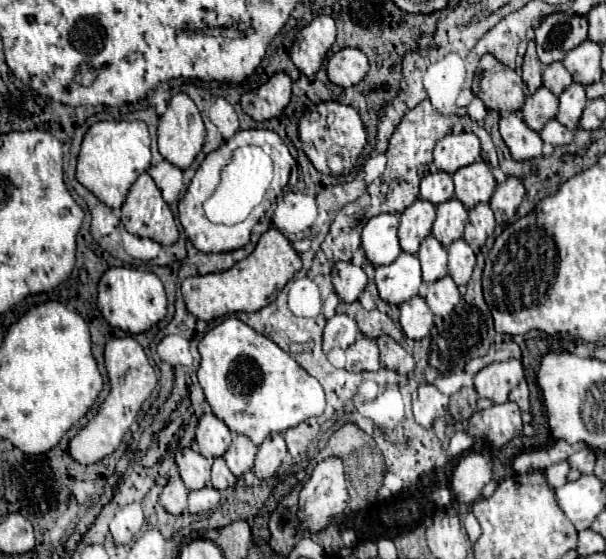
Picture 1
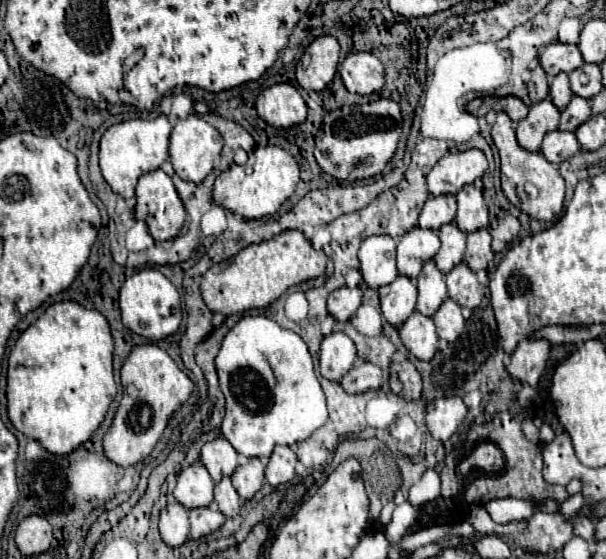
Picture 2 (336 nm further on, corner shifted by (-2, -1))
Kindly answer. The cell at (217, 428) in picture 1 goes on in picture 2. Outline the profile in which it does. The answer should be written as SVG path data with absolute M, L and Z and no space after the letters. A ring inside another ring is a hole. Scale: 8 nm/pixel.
M220 435L214 441L208 441L202 447L202 455L200 461L204 463L204 467L208 469L210 477L214 479L214 483L218 483L224 475L232 475L234 469L238 467L238 453L236 449Z

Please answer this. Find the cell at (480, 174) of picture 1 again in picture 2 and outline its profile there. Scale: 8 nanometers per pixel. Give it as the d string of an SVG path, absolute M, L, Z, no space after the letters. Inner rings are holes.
M466 185L466 189L458 191L456 199L458 199L456 225L464 233L488 227L488 205L480 189L476 189L474 185Z

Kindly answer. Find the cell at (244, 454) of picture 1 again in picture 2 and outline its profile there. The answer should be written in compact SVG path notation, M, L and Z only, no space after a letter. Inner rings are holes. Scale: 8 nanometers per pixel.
M252 457L246 463L238 465L232 475L232 483L238 495L242 497L242 501L254 497L264 483L264 461L258 457Z

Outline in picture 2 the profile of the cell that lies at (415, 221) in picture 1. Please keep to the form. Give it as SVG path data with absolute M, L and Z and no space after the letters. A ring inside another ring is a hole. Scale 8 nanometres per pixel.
M414 227L398 241L398 273L416 279L422 265L440 249L440 239L432 229Z

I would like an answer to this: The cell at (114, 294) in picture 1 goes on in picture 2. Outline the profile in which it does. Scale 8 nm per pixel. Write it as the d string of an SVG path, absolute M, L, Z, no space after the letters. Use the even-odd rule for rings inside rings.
M142 269L128 277L120 287L120 313L124 327L148 339L164 339L180 327L182 307L176 287L156 269Z

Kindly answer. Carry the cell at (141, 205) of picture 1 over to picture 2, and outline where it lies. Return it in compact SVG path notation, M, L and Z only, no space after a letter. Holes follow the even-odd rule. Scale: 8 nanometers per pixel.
M162 169L140 177L134 215L138 221L146 221L150 235L156 241L168 241L180 233L186 209L174 189L172 179Z

